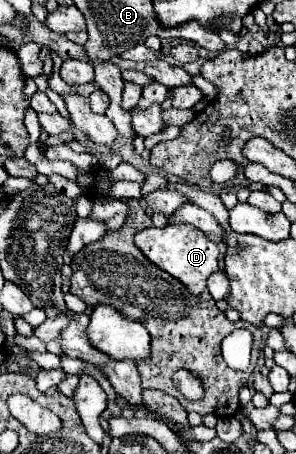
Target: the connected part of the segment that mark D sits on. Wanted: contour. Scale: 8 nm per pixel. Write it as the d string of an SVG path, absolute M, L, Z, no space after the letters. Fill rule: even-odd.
M165 225L165 227L149 227L135 235L135 245L141 253L153 261L157 267L177 277L193 295L201 295L207 291L205 281L219 269L219 247L213 243L203 231L197 231L189 225Z

